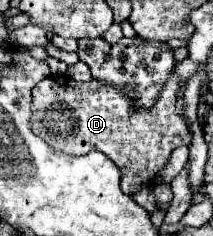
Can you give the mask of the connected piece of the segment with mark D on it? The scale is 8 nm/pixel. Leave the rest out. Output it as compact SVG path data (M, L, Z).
M173 67L151 109L135 107L127 95L127 85L109 85L101 81L79 83L69 75L55 75L33 89L33 131L67 155L85 155L95 149L105 153L121 171L121 189L127 195L151 187L153 175L169 161L175 147L191 143L191 133L183 117L175 111L181 79Z

